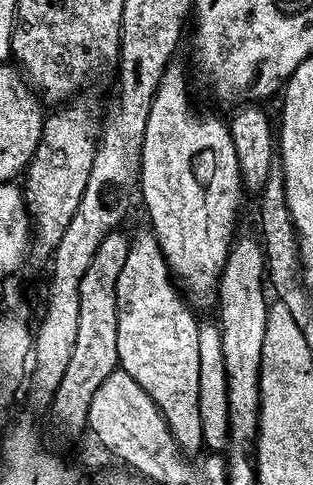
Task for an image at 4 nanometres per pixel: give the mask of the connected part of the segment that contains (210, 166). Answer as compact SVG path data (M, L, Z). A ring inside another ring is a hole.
M178 62L171 63L164 78L160 78L152 110L148 110L140 194L141 190L142 204L150 215L148 226L160 242L160 250L182 295L195 309L213 309L218 280L234 243L238 202L244 189L227 121L197 116L190 109L186 72Z

